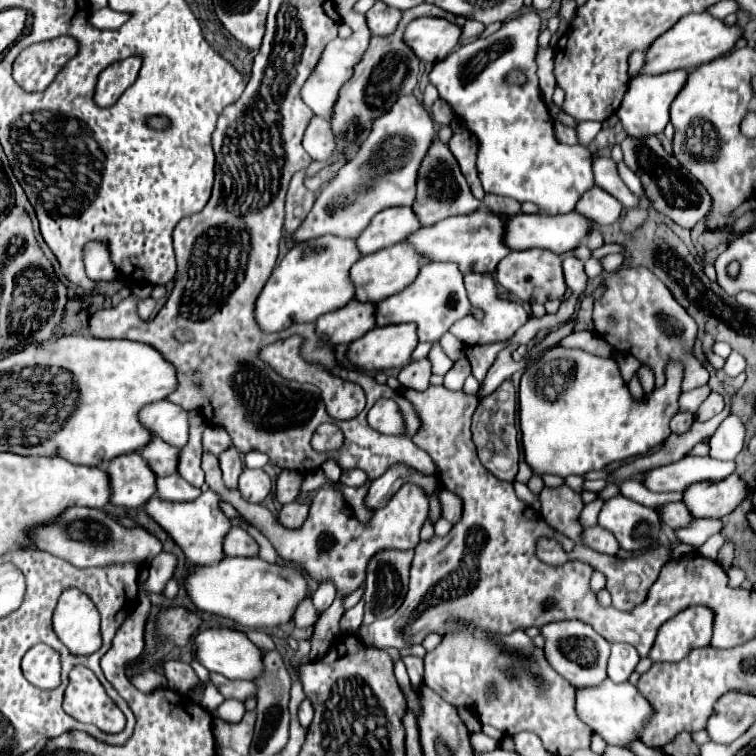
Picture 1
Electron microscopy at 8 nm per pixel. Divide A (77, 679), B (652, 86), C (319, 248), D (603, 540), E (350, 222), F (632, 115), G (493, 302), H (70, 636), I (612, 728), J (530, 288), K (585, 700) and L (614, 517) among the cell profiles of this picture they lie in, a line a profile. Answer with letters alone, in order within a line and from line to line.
A
B F
C
D
E
G
H
I K
J
L

